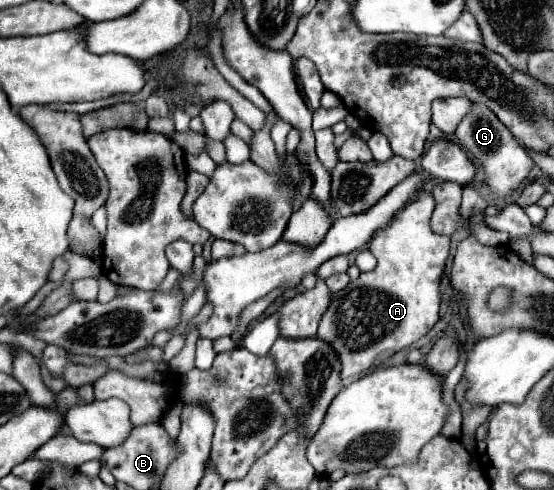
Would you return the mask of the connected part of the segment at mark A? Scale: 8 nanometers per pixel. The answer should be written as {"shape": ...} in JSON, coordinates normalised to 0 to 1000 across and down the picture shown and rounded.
{"shape":[[[758,396],[740,408],[711,449],[668,490],[664,506],[682,527],[682,543],[671,555],[650,559],[646,571],[632,576],[621,596],[603,600],[596,629],[588,633],[574,686],[596,698],[617,739],[617,771],[650,771],[661,759],[693,743],[708,722],[726,710],[744,706],[755,690],[776,678],[791,657],[794,637],[794,571],[812,522],[812,486],[791,482],[776,469],[776,441],[783,429],[783,404],[776,396]]]}

